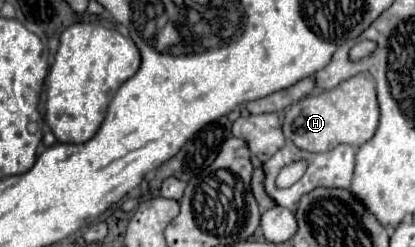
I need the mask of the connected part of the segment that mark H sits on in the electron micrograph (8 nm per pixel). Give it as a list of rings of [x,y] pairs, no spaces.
[[[359,73],[331,91],[321,91],[293,103],[283,117],[283,135],[303,151],[327,151],[347,143],[361,147],[375,135],[379,125],[379,103],[375,79],[369,73]]]

